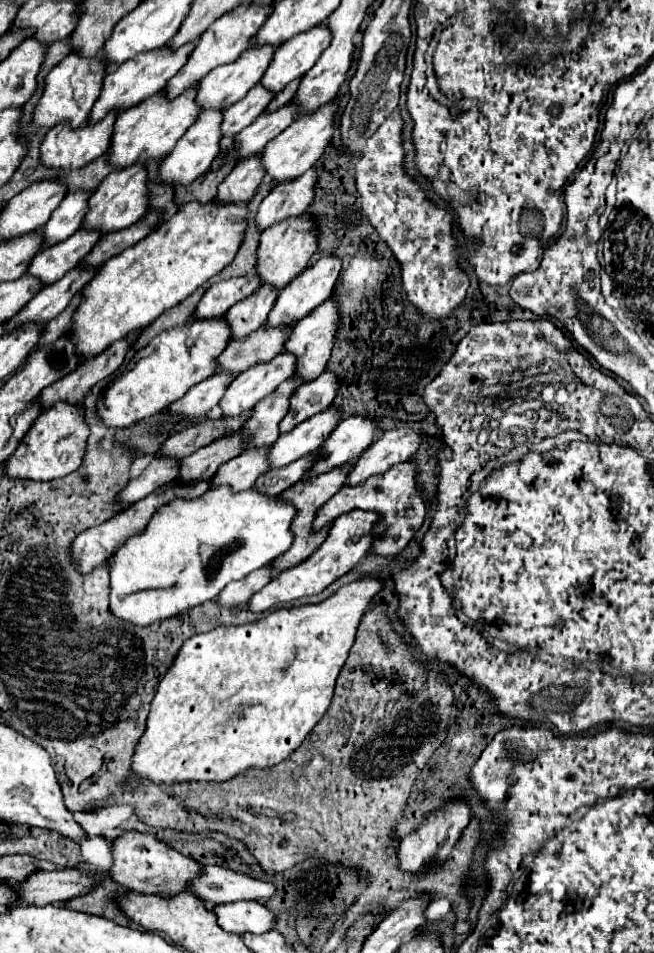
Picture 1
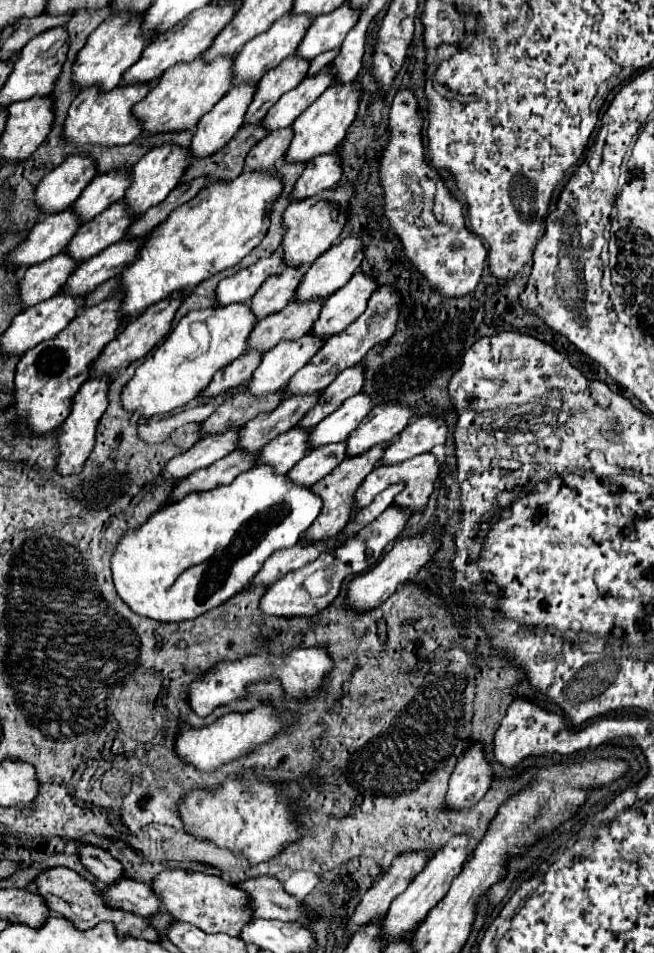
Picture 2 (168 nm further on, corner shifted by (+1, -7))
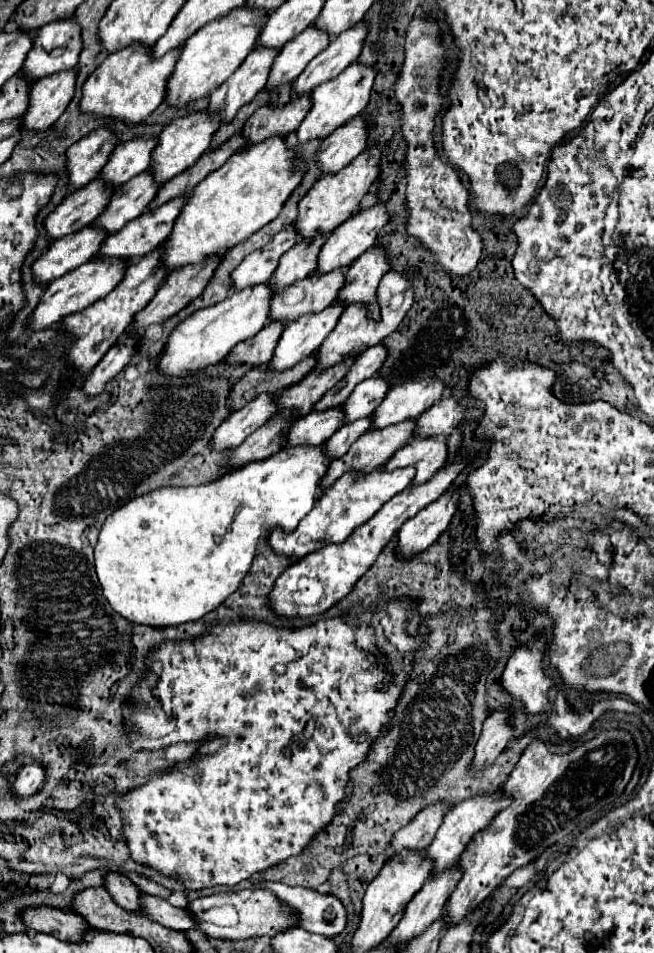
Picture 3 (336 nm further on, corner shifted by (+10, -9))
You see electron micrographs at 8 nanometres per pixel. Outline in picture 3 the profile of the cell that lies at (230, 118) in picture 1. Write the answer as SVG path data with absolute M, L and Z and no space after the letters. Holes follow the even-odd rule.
M312 26L306 28L302 34L298 34L296 38L292 38L274 58L266 90L270 92L276 86L288 84L296 76L300 76L304 72L306 64L316 54L320 54L328 46L328 42L330 42L330 38L324 32L314 30Z

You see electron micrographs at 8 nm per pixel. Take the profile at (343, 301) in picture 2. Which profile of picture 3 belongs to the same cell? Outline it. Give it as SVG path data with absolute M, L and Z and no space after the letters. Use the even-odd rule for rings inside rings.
M370 248L364 252L346 272L346 282L338 292L336 302L342 304L364 304L368 314L378 308L376 288L380 278L390 270L386 254L380 248Z

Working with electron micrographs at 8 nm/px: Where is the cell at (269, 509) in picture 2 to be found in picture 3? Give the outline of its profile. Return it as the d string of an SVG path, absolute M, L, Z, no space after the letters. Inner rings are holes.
M322 446L282 448L272 458L250 462L206 486L160 488L130 500L106 518L94 548L96 574L106 600L120 616L148 626L178 626L216 610L248 574L258 542L274 528L290 534L314 508L316 486L328 468L326 460Z

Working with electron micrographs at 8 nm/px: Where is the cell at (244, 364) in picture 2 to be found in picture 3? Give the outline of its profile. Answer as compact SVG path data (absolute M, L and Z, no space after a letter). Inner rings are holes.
M272 322L266 324L256 336L252 336L246 342L240 342L224 360L224 366L242 366L242 364L250 364L250 366L260 366L266 364L272 358L274 346L282 334L284 326L282 322Z

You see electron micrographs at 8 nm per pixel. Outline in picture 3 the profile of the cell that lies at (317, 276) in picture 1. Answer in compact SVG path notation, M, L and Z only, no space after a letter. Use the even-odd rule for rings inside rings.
M370 206L356 212L344 226L338 226L322 246L318 254L318 266L314 274L328 274L330 270L348 270L350 264L370 250L376 242L376 234L388 222L384 206Z

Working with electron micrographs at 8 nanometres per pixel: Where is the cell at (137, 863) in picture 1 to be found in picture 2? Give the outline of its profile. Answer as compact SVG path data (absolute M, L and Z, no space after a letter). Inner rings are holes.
M165 870L151 884L157 896L161 896L165 910L179 922L197 926L209 934L229 934L239 936L243 926L253 920L253 908L249 904L249 894L239 886L225 882L221 876L209 876L201 872L185 870Z

